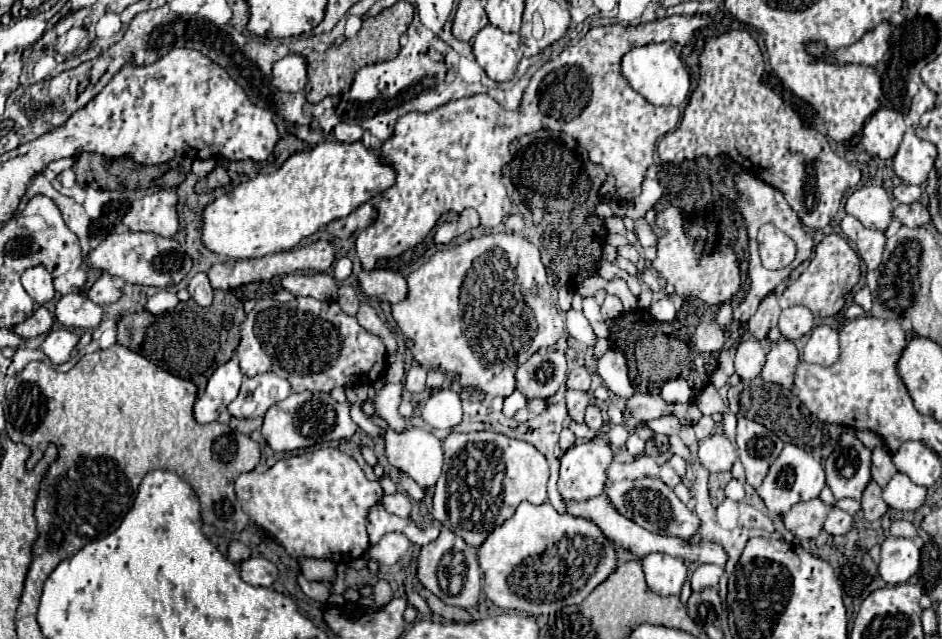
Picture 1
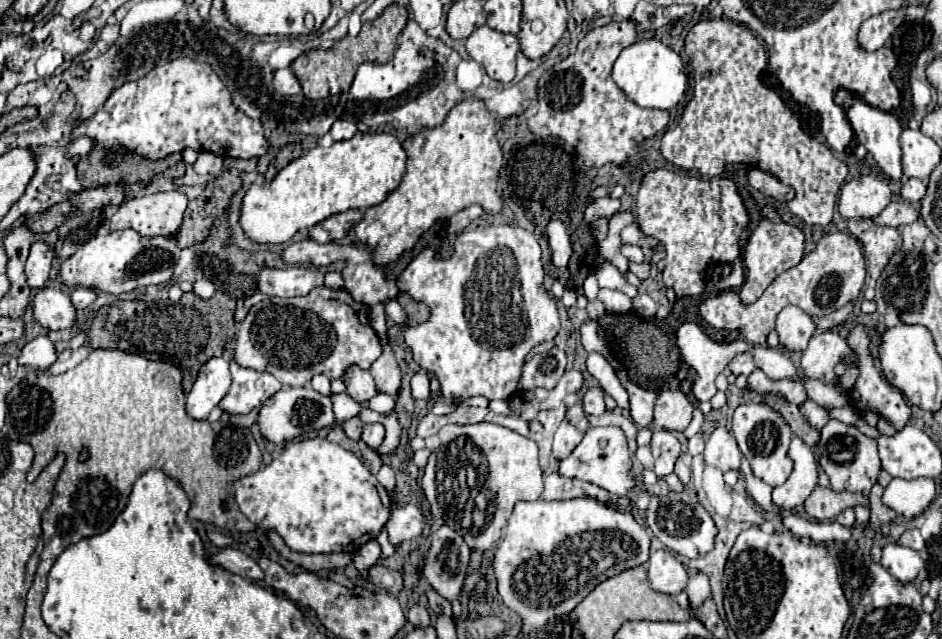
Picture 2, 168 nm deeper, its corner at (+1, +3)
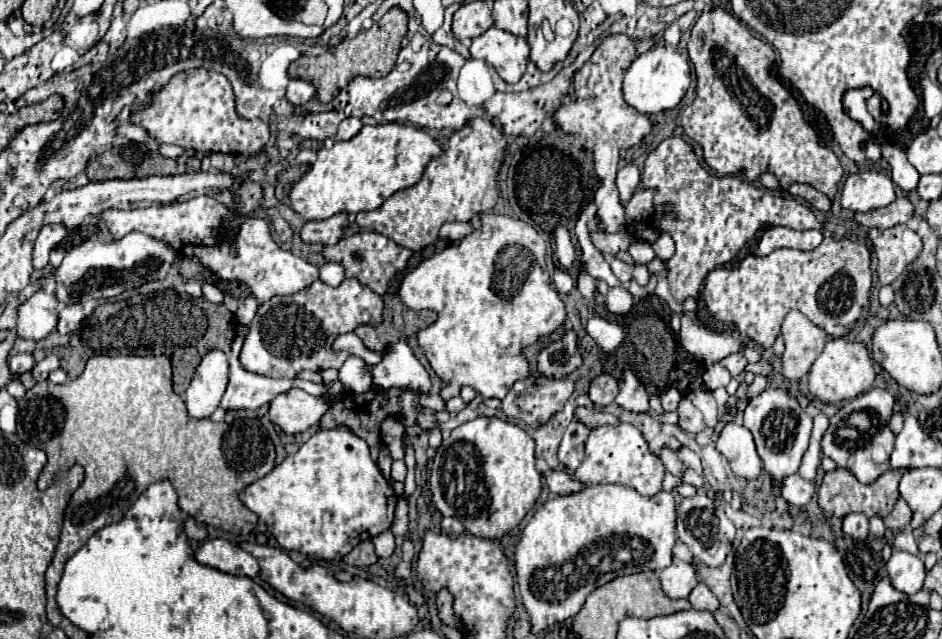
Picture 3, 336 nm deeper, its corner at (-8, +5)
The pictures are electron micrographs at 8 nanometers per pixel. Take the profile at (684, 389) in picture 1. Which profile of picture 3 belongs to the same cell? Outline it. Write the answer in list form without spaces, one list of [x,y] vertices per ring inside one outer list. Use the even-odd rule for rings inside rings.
[[[687,314],[681,318],[679,344],[697,360],[705,362],[719,362],[721,358],[741,350],[741,342],[737,338],[709,332],[707,328],[697,326]]]

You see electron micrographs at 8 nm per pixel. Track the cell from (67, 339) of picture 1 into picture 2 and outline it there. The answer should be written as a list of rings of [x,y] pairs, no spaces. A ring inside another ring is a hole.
[[[36,336],[24,346],[18,362],[38,370],[48,370],[56,362],[56,358],[58,358],[56,342],[50,340],[48,336]]]

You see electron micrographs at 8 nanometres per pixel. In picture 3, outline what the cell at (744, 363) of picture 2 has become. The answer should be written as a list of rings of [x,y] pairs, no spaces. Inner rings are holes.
[[[731,354],[731,356],[725,356],[719,364],[721,364],[723,368],[727,368],[733,378],[737,378],[737,376],[743,372],[743,368],[747,366],[747,360],[745,360],[741,354]]]

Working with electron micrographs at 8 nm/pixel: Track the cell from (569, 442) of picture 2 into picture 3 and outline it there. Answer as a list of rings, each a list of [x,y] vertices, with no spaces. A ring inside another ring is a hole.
[[[577,418],[571,420],[571,424],[565,430],[565,436],[561,440],[559,446],[559,462],[569,470],[575,472],[577,466],[583,460],[583,452],[585,452],[585,442],[589,436],[589,428],[585,424],[581,424]]]

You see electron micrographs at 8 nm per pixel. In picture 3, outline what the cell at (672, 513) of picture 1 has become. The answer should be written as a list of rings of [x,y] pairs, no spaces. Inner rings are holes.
[[[699,492],[693,498],[685,498],[677,506],[677,534],[679,540],[691,548],[693,556],[699,562],[703,562],[705,566],[721,566],[725,562],[725,556],[731,550],[735,538],[735,526],[709,494]]]

